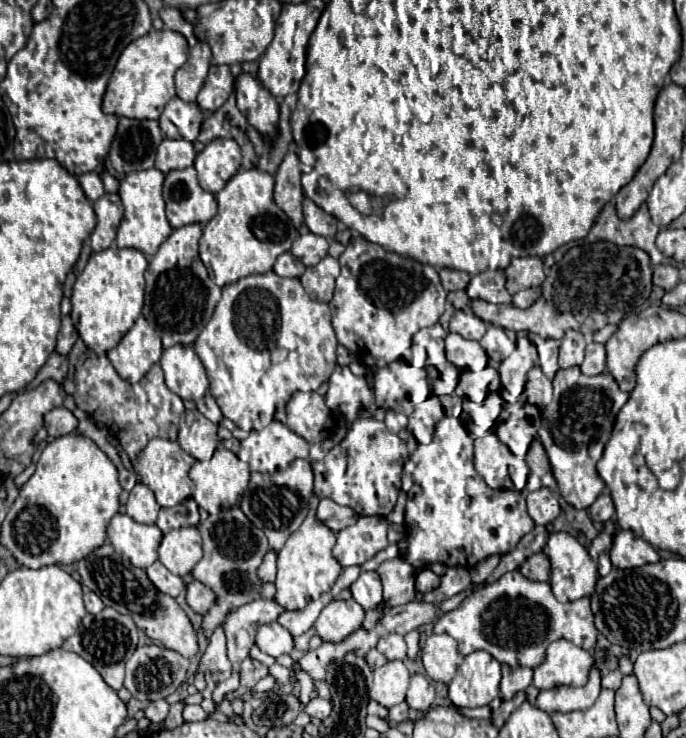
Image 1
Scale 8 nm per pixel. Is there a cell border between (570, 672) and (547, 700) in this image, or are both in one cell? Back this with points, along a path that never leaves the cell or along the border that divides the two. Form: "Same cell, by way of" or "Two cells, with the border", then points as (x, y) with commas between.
Two cells, with the border (540, 690), (549, 690), (553, 689), (553, 687), (560, 686), (585, 686), (587, 684), (591, 669), (595, 666)

